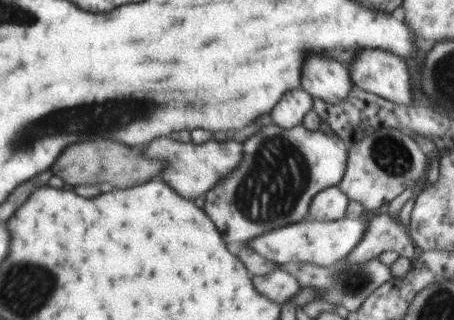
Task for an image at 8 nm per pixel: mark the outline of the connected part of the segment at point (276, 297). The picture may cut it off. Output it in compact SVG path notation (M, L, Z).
M281 267L265 276L251 276L251 280L260 295L277 304L290 300L301 289L297 279Z

